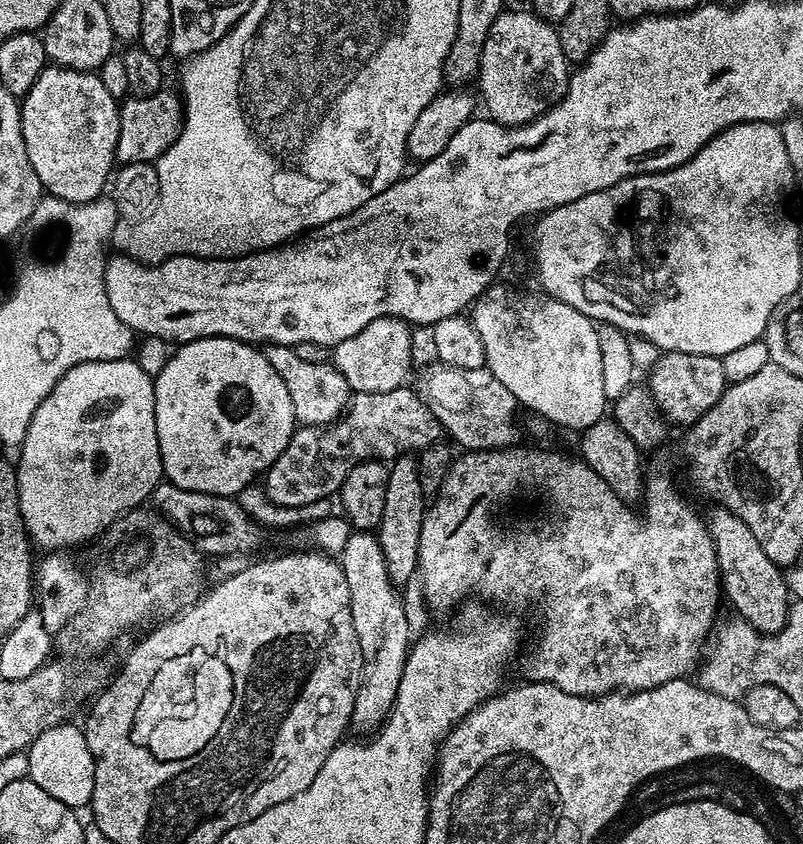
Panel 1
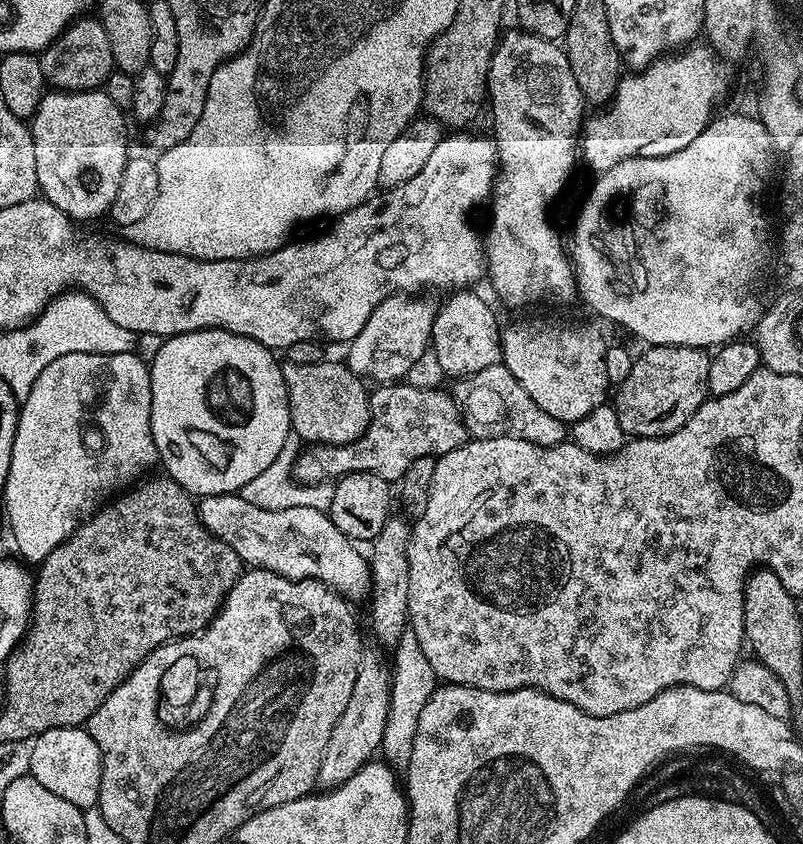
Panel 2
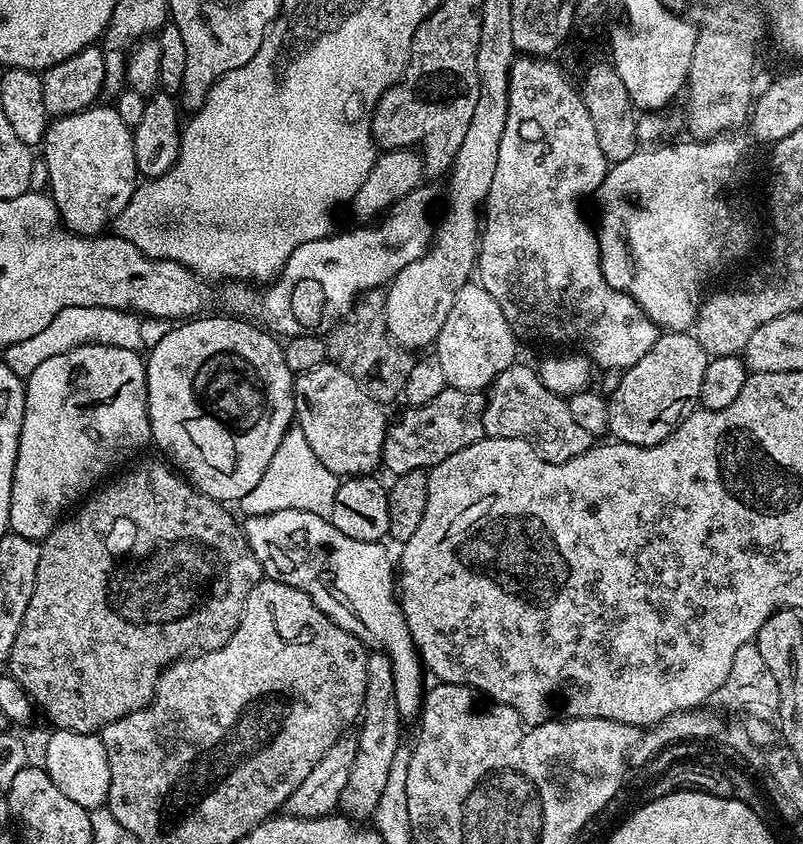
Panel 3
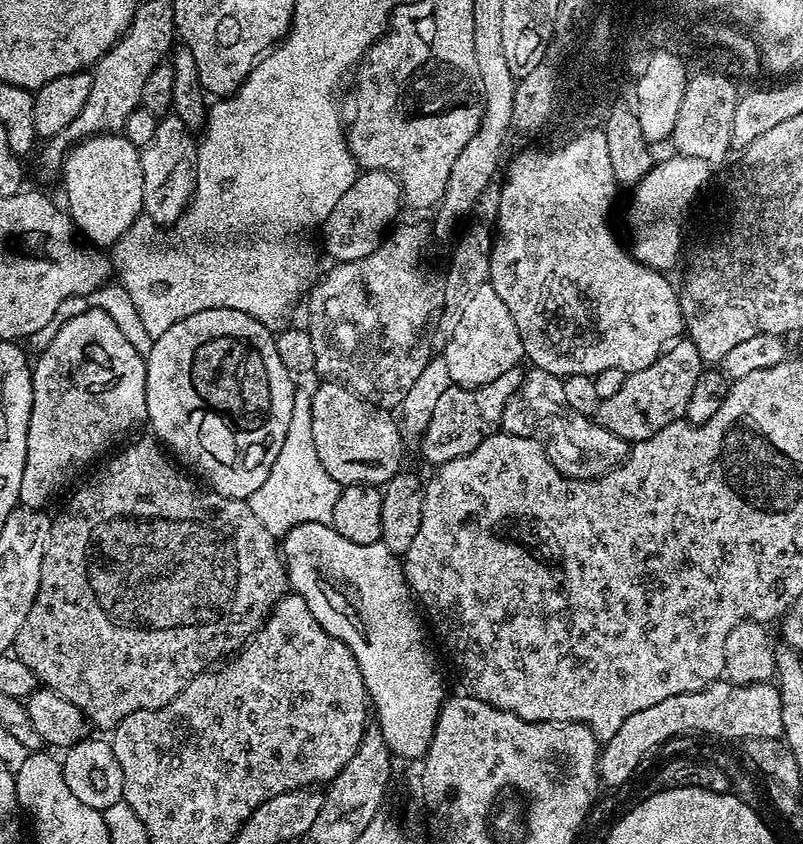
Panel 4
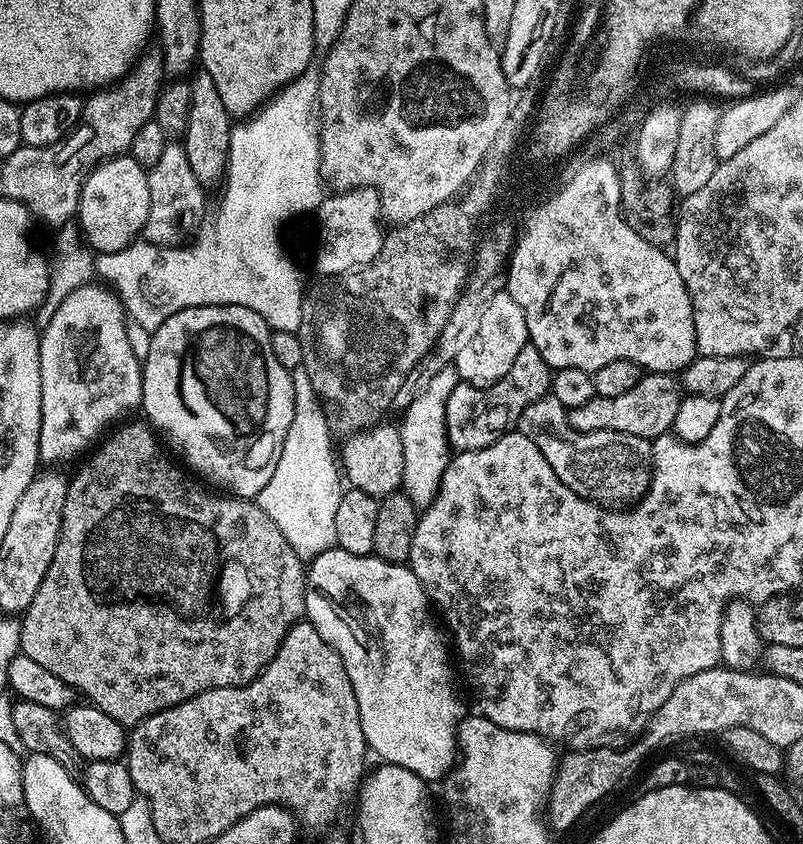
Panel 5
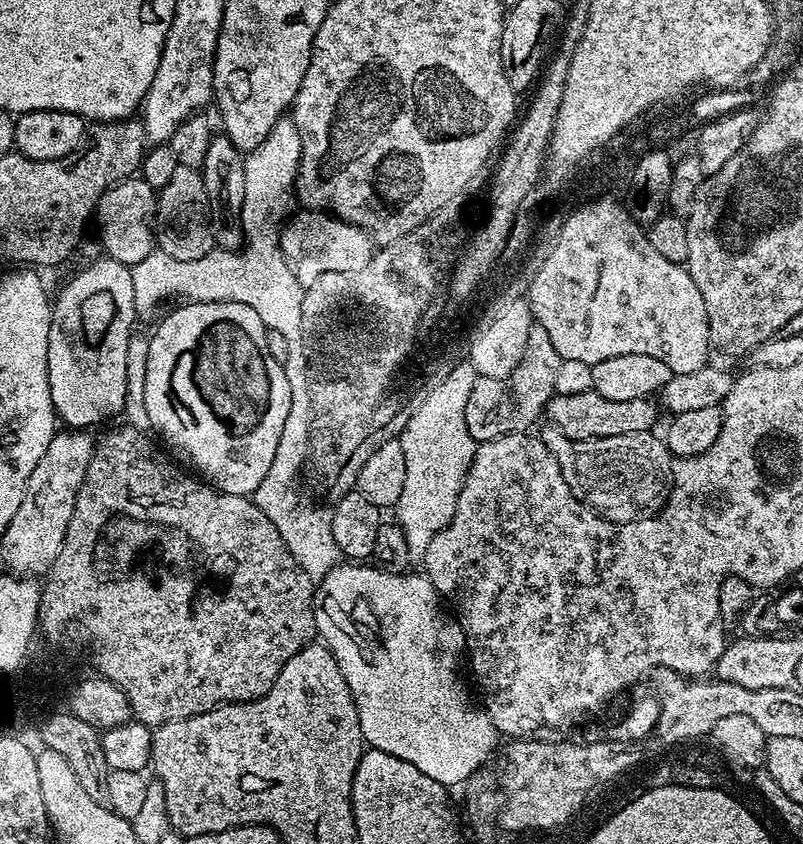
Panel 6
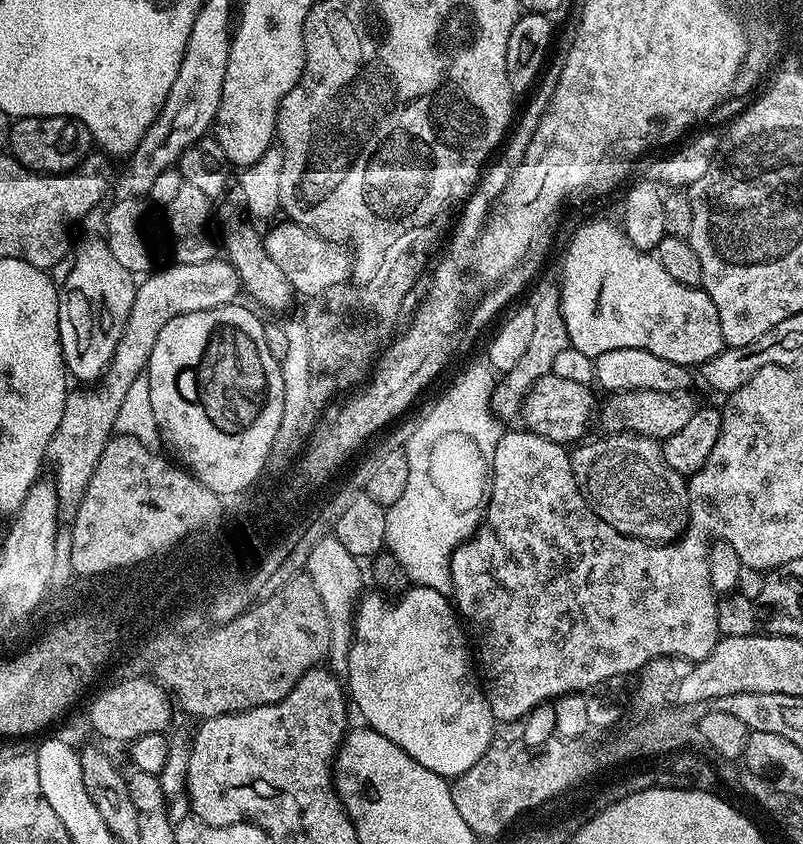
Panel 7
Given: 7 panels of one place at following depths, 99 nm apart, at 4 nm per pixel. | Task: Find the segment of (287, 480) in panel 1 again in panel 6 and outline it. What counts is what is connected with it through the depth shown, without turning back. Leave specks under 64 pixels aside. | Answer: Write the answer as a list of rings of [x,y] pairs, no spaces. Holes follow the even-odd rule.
[[[532,323],[530,335],[526,337],[526,350],[518,358],[518,366],[502,378],[479,377],[466,402],[466,426],[478,442],[497,440],[500,436],[515,436],[529,431],[552,399],[556,387],[554,374],[558,374],[560,365],[558,350],[550,342],[550,334],[541,324]]]

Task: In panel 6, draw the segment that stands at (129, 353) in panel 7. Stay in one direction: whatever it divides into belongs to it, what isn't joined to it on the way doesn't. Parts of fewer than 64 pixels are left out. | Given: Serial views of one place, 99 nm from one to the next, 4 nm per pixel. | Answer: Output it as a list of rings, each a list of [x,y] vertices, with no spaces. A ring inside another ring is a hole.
[[[88,430],[57,431],[46,454],[38,458],[38,466],[34,466],[34,474],[30,474],[26,482],[22,506],[2,533],[4,564],[8,567],[5,569],[16,574],[32,574],[35,568],[43,569],[56,555],[66,534],[66,526],[70,526],[70,514],[74,514],[78,490],[86,478],[86,466],[94,447],[92,434]]]

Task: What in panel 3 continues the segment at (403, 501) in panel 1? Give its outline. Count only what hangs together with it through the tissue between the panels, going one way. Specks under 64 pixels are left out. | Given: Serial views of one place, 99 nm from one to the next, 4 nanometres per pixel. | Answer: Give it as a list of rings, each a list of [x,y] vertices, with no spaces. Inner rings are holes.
[[[369,651],[366,662],[366,694],[362,715],[358,721],[360,734],[355,735],[356,754],[354,766],[350,768],[350,778],[342,790],[339,811],[349,820],[367,821],[378,806],[378,798],[382,798],[382,790],[386,787],[386,774],[394,759],[394,753],[402,743],[400,723],[402,717],[394,698],[394,670],[386,652]]]

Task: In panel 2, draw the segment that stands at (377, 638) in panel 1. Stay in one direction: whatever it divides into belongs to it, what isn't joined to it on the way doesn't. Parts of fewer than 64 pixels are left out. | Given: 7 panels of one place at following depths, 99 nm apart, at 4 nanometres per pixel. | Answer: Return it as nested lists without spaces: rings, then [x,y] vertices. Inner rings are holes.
[[[365,651],[360,657],[358,678],[354,678],[350,702],[346,702],[346,710],[342,710],[342,718],[338,718],[338,726],[334,726],[330,734],[326,754],[320,763],[318,784],[321,789],[337,788],[377,755],[382,734],[386,730],[386,714],[390,706],[391,693],[392,673],[385,653],[383,656],[380,652]]]

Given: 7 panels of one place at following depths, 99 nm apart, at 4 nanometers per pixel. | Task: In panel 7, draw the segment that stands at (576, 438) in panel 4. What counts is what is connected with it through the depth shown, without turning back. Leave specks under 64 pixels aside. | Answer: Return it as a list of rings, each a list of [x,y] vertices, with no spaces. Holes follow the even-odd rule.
[[[612,434],[593,444],[580,442],[571,449],[570,466],[574,470],[574,482],[578,482],[584,501],[614,530],[637,540],[649,542],[675,542],[684,535],[690,519],[690,488],[681,477],[670,474],[666,466],[664,449],[649,436]]]

